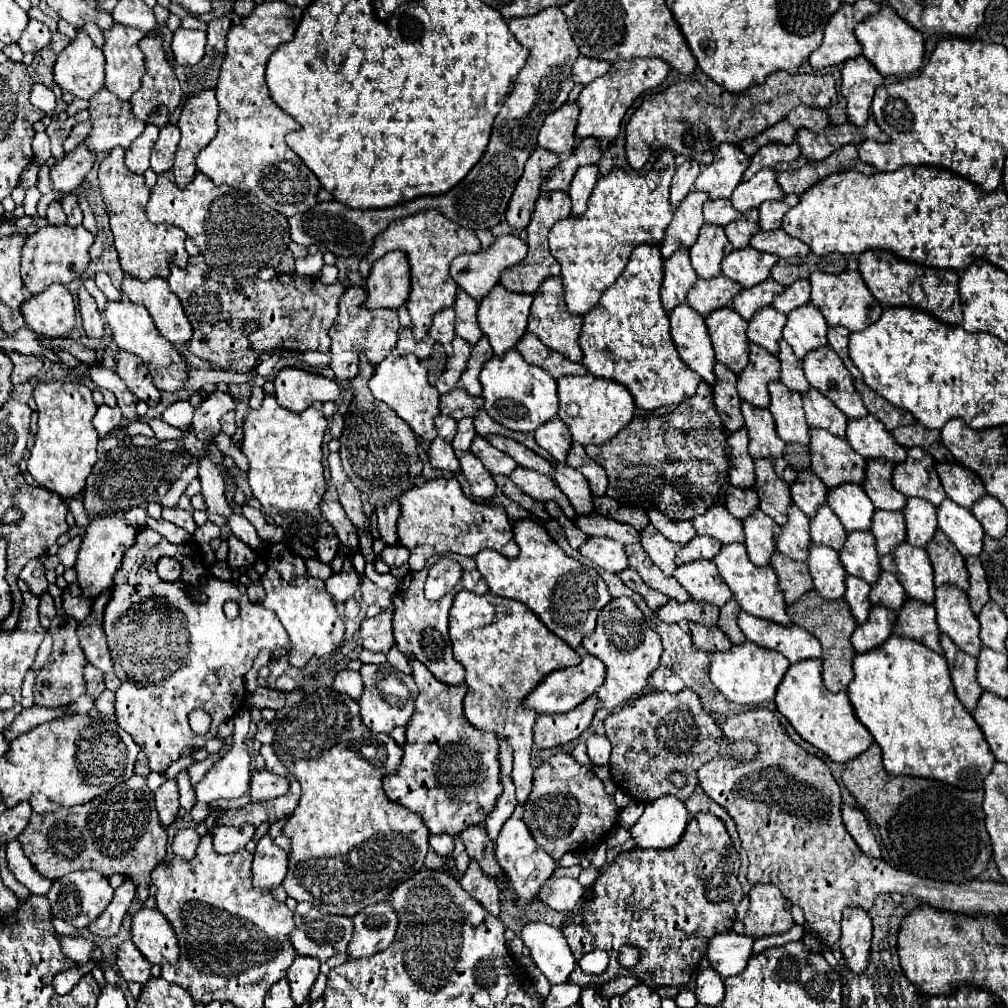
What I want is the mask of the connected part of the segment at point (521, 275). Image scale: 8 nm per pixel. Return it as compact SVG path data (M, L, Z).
M528 242L526 258L520 264L504 270L500 284L506 284L510 292L534 294L550 276L560 276L560 264L550 254L548 242Z

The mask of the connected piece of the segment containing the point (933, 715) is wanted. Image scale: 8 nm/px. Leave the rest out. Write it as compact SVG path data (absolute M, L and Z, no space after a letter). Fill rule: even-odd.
M890 636L880 648L854 656L854 674L848 686L848 698L858 720L882 748L882 760L888 774L930 778L964 790L982 790L982 782L992 772L996 758L972 714L960 706L944 656L928 650L920 642Z

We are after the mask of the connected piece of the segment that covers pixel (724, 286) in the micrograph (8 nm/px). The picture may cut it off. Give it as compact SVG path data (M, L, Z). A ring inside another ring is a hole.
M718 276L718 278L712 278L712 280L698 278L698 282L690 288L686 302L700 316L706 318L710 312L714 312L722 306L728 306L740 290L742 288L726 276Z

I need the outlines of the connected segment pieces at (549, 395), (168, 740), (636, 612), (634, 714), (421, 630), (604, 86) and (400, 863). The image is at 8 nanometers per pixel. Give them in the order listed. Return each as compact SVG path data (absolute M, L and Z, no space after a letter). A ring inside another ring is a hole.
M508 350L502 358L490 358L482 372L482 398L484 410L490 412L490 418L514 432L534 432L538 426L548 422L558 414L558 390L556 380L542 368L536 368L524 360L518 350Z
M136 544L136 546L132 546L130 550L126 550L126 554L124 554L122 566L120 566L120 570L118 570L116 576L114 576L114 586L112 586L110 602L106 604L106 610L104 610L104 632L106 632L106 638L108 638L108 648L110 648L110 652L112 652L114 672L116 672L116 676L122 680L122 688L116 690L116 722L118 722L120 728L124 728L124 730L126 730L126 732L128 732L128 734L130 734L130 736L140 744L140 746L146 746L148 760L150 760L150 768L152 768L154 772L164 772L164 770L166 770L174 760L180 758L180 754L182 754L182 750L184 750L186 746L202 748L202 746L206 744L208 736L210 736L210 738L216 736L218 726L220 726L222 722L230 720L238 710L244 708L244 674L252 668L252 662L254 662L254 658L258 656L258 652L260 652L262 648L268 648L268 650L286 648L286 650L290 650L288 634L286 634L284 626L278 622L276 614L272 614L272 610L264 608L262 604L250 602L250 600L248 600L248 594L236 590L236 586L232 586L230 582L228 582L228 590L222 590L222 592L228 592L230 598L214 596L214 592L218 594L218 590L200 590L202 586L198 584L198 576L208 576L208 570L206 570L204 562L196 558L196 582L194 582L194 580L178 580L178 582L164 582L164 580L160 580L160 576L156 574L156 568L154 568L154 566L148 568L148 566L144 564L144 560L140 558L140 550L138 550L138 544ZM192 588L198 588L202 594L206 594L208 600L196 600L196 598L192 598L192 594L190 594ZM226 600L238 600L238 602L242 604L242 606L240 606L240 608L242 608L242 612L240 612L240 622L230 622L230 620L224 616L224 612L222 612L222 604L224 604ZM196 708L204 708L204 710L208 710L208 714L210 714L210 718L212 718L210 732L208 732L206 736L194 734L192 728L190 728L190 724L188 724L188 714L190 714L192 710L196 710Z
M628 596L614 598L608 606L604 606L604 610L600 610L596 630L582 638L582 648L606 666L606 680L600 690L596 690L596 696L606 710L614 710L622 706L622 702L628 702L632 696L640 694L648 682L648 676L660 666L660 656L664 652L660 636L648 626L642 610Z
M682 690L678 694L670 692L650 692L636 698L632 704L622 706L606 718L606 736L612 744L610 756L610 776L632 800L648 804L664 794L674 794L680 800L688 800L698 784L698 770L712 758L720 754L734 754L736 758L754 758L756 746L752 742L730 744L720 726L704 712L702 702L696 692ZM680 772L686 776L686 786L676 788L670 782L670 774Z
M456 554L456 560L464 568L464 576L458 582L458 586L454 590L450 590L442 600L430 602L424 598L424 580L428 576L430 566L435 564L435 556L427 560L425 567L420 572L408 572L402 578L398 590L394 592L394 640L396 640L396 646L400 648L400 652L412 654L416 660L420 660L444 684L462 684L464 682L464 666L460 666L454 660L452 642L448 636L448 612L452 608L454 596L460 590L470 590L474 594L488 592L488 584L484 582L480 572L476 570L474 558Z
M634 58L634 60L620 60L610 66L606 76L596 78L588 86L582 88L576 104L580 108L578 124L576 124L576 138L596 138L596 140L616 140L620 134L620 126L624 120L626 110L632 106L632 102L644 92L654 88L654 76L650 82L650 76L646 74L668 74L670 66L660 58Z
M336 700L344 706L344 730L332 738L332 746L320 754L320 758L296 758L288 770L296 776L302 786L302 798L294 814L284 826L284 834L292 840L292 858L288 860L288 874L282 882L290 898L298 902L312 902L322 914L356 916L366 906L382 902L394 886L412 878L422 866L428 852L428 828L418 814L412 814L396 802L388 802L382 788L382 778L400 764L402 748L390 734L372 734L356 714L354 702Z

